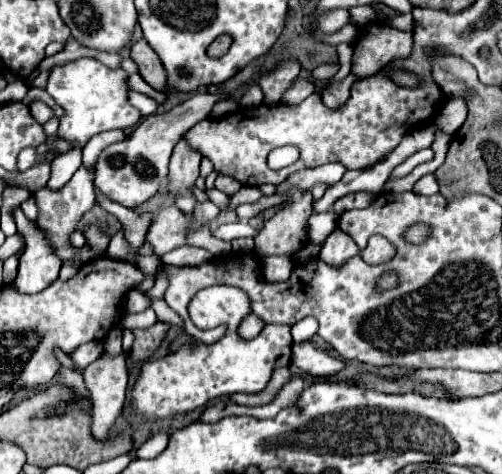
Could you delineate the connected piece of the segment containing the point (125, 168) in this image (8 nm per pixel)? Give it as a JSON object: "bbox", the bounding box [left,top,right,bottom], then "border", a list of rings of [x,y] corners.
{"bbox":[94,58,262,208],"border":[[[262,58],[250,62],[250,66],[240,70],[226,84],[222,84],[220,96],[194,94],[186,102],[174,106],[172,110],[168,110],[164,114],[152,114],[152,116],[144,118],[142,124],[132,132],[130,138],[116,142],[116,144],[110,144],[106,150],[102,150],[102,154],[98,156],[96,180],[94,180],[100,194],[104,194],[112,202],[118,202],[126,208],[138,208],[140,204],[150,200],[160,190],[160,182],[168,176],[168,162],[172,156],[172,148],[180,142],[180,138],[190,130],[190,126],[204,120],[210,114],[210,108],[218,100],[222,100],[222,96],[226,96],[232,88],[240,86],[242,82],[250,80],[256,72],[260,72],[260,64],[262,64]]]}

